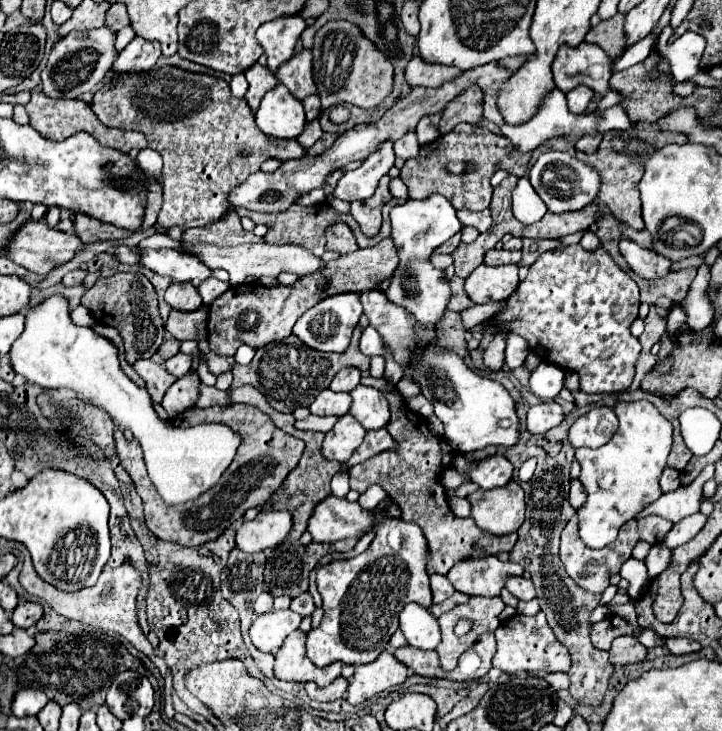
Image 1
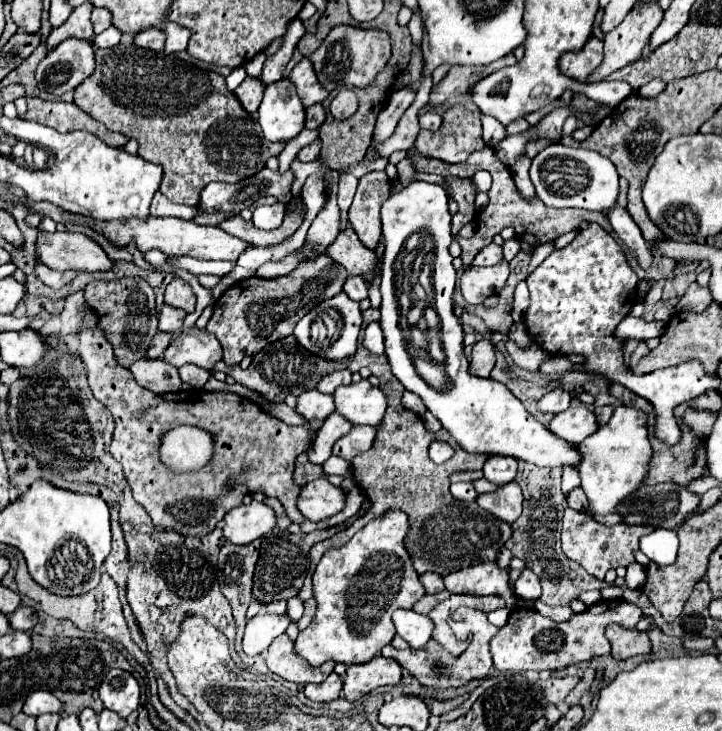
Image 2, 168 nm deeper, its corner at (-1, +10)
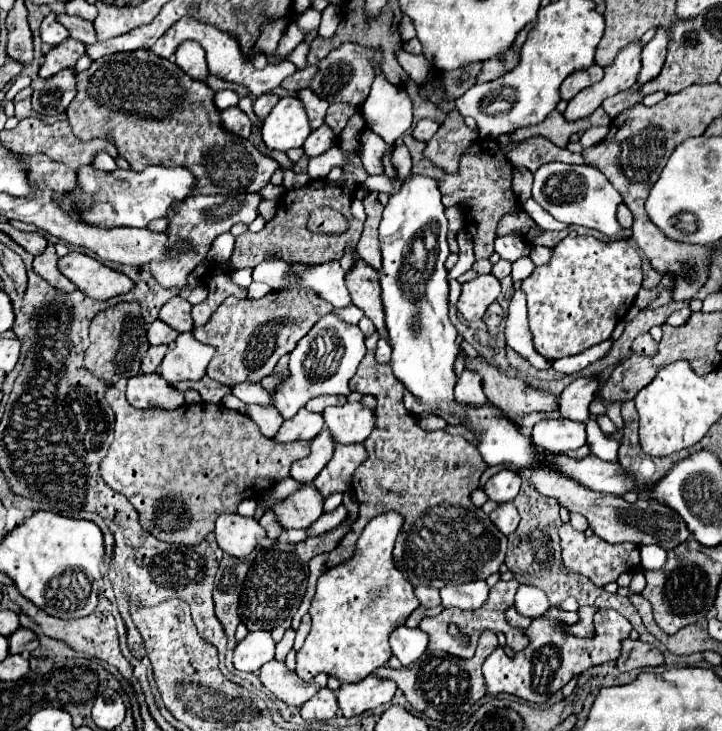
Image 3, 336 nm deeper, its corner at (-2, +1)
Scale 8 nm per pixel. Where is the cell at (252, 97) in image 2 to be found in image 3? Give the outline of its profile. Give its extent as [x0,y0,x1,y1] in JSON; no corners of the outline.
[220,107,252,139]

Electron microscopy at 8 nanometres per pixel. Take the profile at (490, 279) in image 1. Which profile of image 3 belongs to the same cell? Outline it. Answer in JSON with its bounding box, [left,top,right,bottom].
[456,273,500,321]

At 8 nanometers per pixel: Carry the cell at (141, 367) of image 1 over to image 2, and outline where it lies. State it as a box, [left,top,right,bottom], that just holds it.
[129,358,181,394]

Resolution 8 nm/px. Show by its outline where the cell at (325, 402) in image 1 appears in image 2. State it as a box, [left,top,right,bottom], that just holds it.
[297,390,335,420]

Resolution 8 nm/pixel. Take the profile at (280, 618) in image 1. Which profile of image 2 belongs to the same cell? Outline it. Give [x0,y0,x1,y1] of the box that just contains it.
[243,614,291,656]

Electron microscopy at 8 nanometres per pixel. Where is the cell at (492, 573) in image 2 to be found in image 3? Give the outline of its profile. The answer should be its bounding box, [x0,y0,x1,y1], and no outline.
[440,581,488,609]

